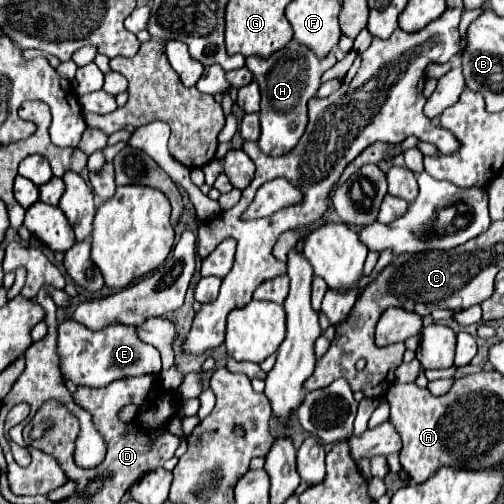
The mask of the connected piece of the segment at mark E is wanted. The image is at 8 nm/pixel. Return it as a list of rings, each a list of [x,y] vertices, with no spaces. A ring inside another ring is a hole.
[[[65,316],[59,322],[55,352],[59,356],[59,370],[61,370],[63,382],[71,380],[75,386],[103,388],[121,378],[159,376],[161,372],[159,350],[143,342],[135,326],[127,326],[121,322],[109,324],[101,330],[89,330],[87,326],[81,326],[71,316]]]

